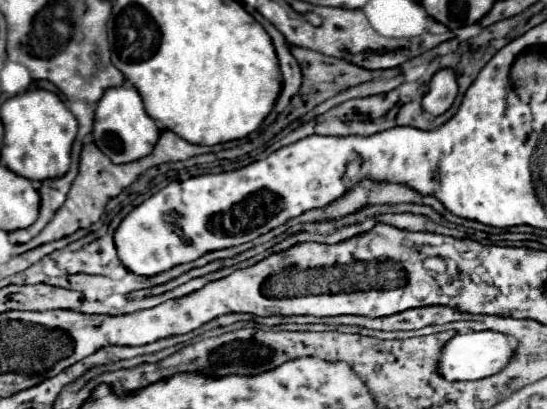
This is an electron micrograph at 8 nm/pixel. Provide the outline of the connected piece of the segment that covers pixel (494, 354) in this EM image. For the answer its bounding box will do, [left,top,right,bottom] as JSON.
[438,330,514,382]

